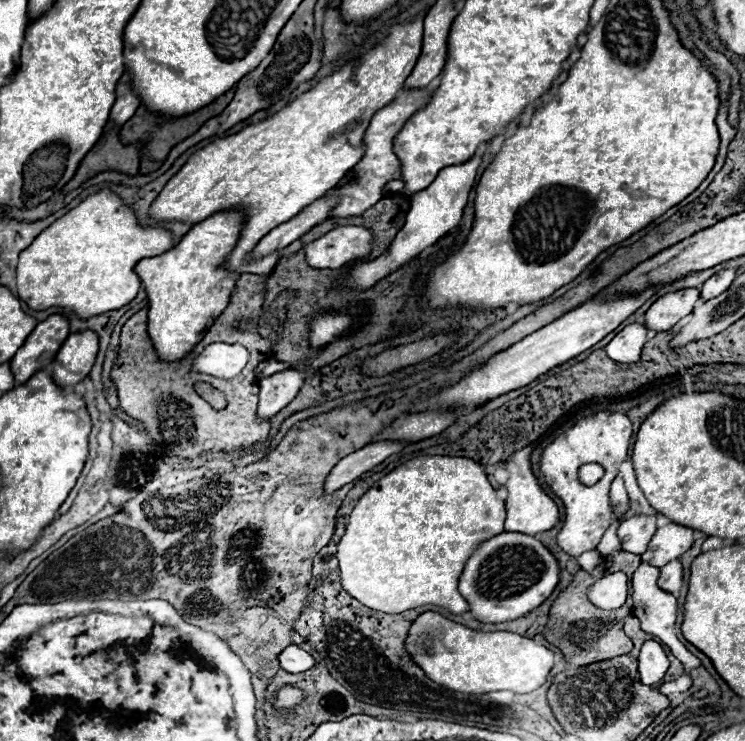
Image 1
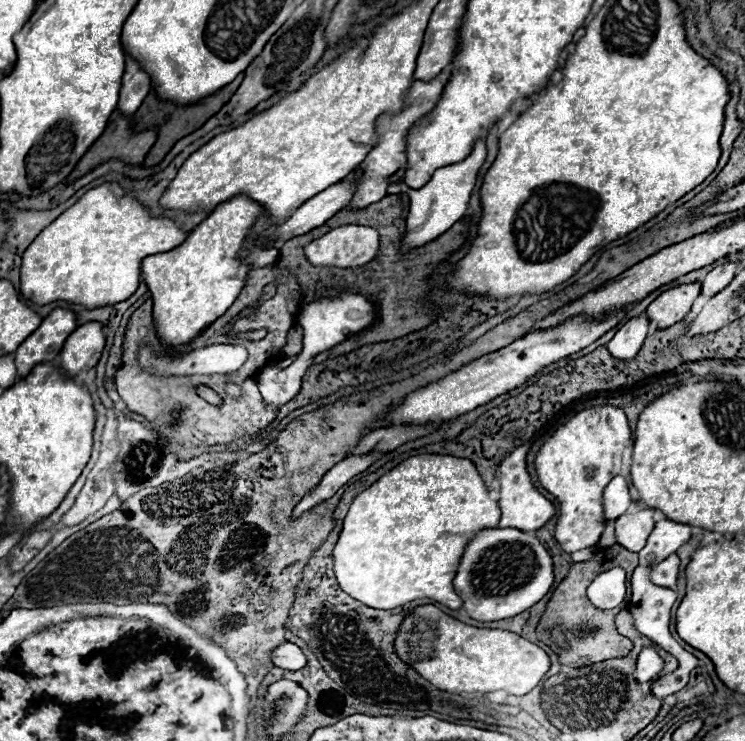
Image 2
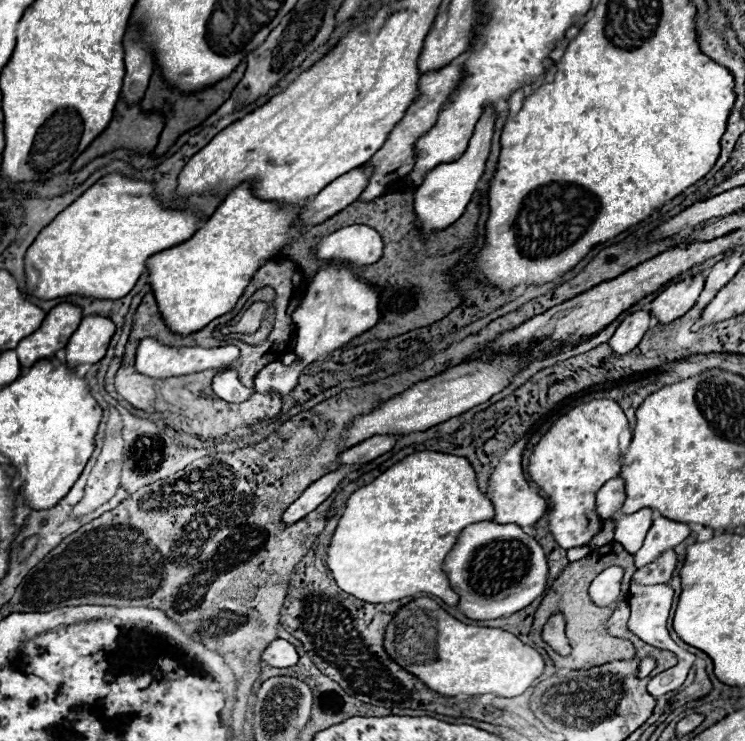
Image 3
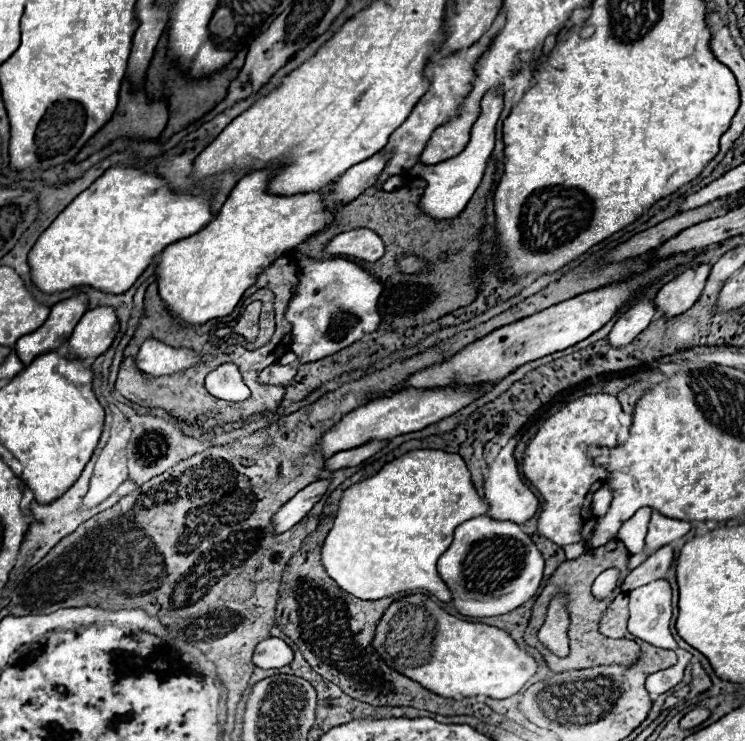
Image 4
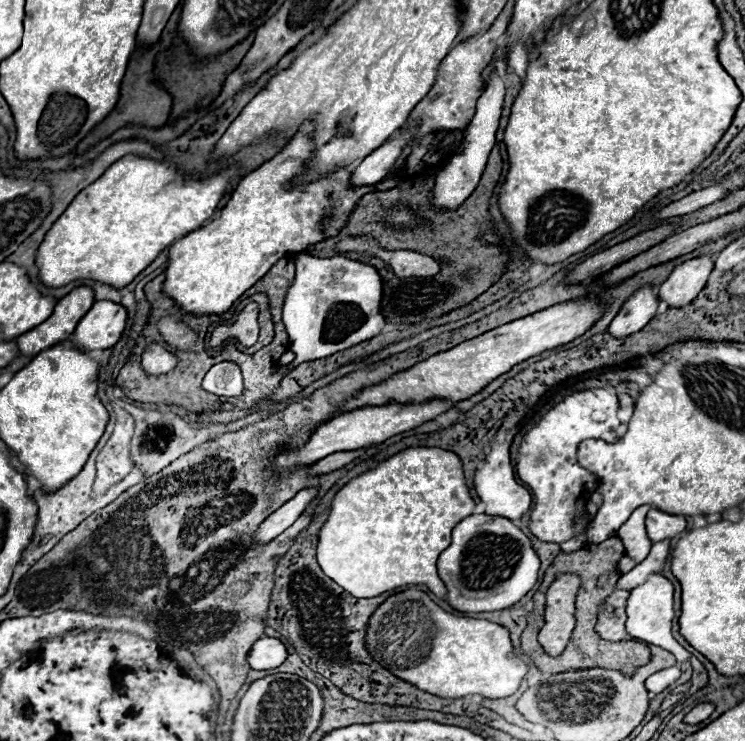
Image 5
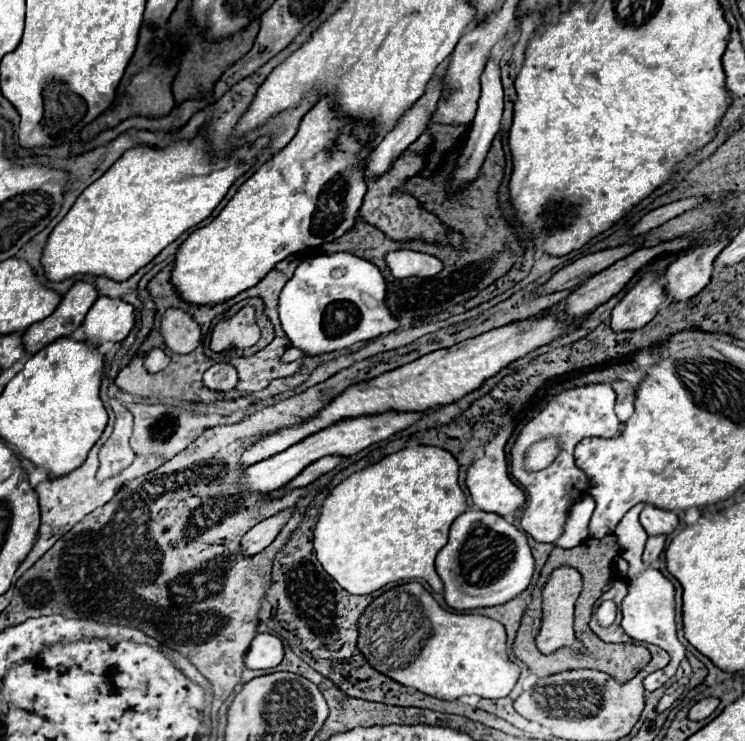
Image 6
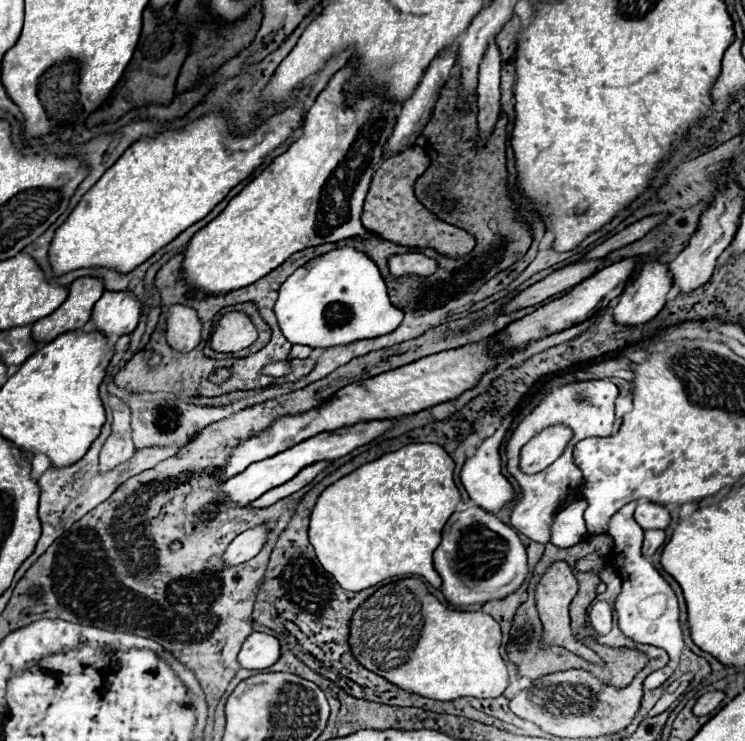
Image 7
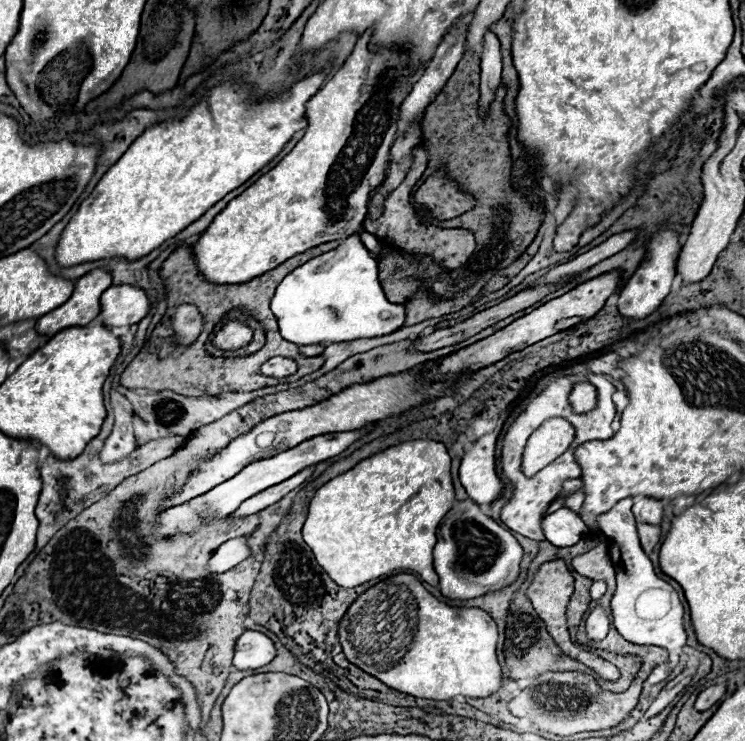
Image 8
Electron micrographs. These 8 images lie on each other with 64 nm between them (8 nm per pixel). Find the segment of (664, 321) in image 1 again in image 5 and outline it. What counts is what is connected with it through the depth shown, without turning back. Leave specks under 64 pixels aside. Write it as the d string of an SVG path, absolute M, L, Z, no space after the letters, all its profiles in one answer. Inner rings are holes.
M704 254L692 260L686 260L684 264L678 264L668 280L660 286L660 300L668 302L670 308L680 308L690 304L698 292L706 286L708 276L712 272L712 254Z

